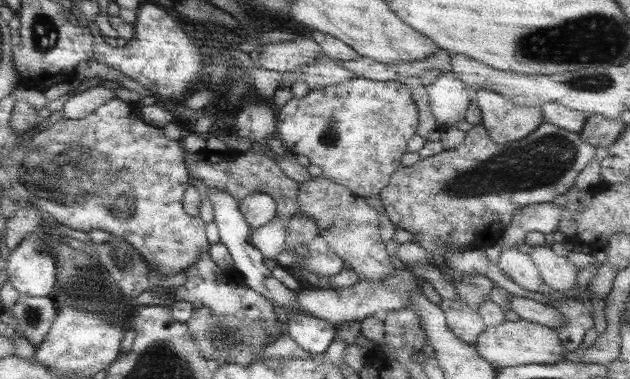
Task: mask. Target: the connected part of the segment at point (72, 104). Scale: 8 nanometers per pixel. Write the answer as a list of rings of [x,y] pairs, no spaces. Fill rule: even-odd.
[[[96,85],[86,91],[72,95],[64,104],[59,117],[68,120],[82,119],[114,97],[116,96],[112,89]]]

